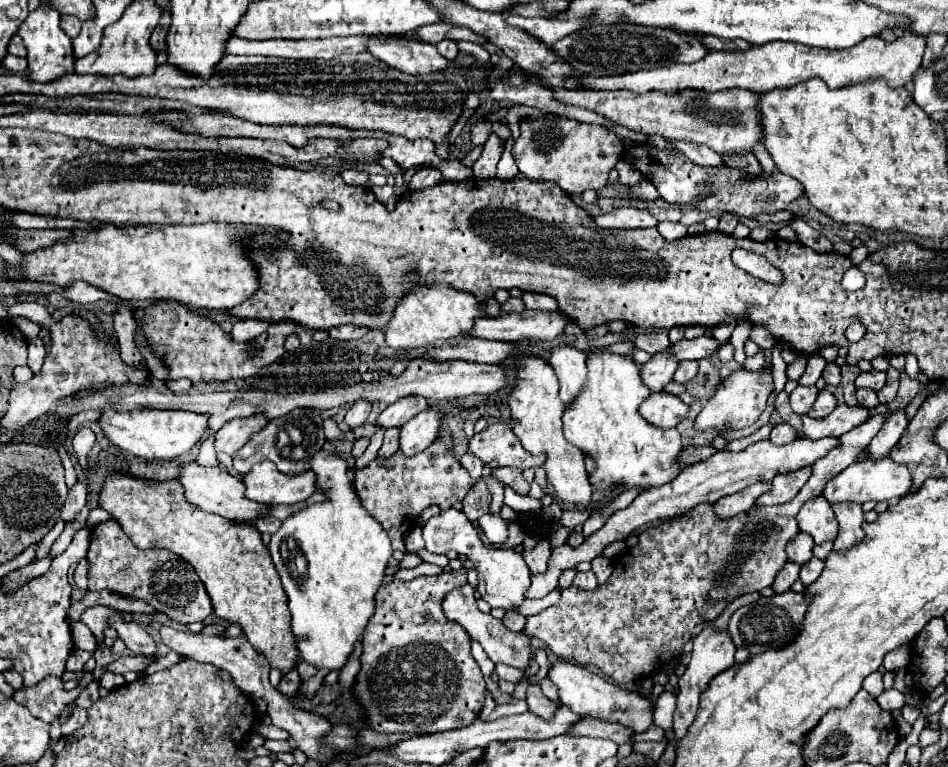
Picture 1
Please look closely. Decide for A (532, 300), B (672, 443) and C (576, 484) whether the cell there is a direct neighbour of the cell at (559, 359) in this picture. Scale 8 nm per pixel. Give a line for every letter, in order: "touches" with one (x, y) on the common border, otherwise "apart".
A: apart
B: touches (584, 384)
C: touches (557, 380)

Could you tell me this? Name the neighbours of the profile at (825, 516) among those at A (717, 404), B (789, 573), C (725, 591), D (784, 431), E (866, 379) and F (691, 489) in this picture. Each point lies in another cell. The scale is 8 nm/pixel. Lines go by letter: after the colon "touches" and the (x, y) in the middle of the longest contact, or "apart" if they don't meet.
A: apart
B: apart
C: touches (801, 507)
D: apart
E: apart
F: apart

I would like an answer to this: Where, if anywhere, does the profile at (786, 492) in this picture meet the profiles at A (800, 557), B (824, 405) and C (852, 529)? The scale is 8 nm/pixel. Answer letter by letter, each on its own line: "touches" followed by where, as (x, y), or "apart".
A: apart
B: apart
C: apart

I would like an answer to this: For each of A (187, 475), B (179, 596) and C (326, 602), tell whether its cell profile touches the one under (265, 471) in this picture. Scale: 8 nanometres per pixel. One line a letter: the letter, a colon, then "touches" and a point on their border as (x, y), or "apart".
A: touches (249, 497)
B: apart
C: touches (315, 477)

